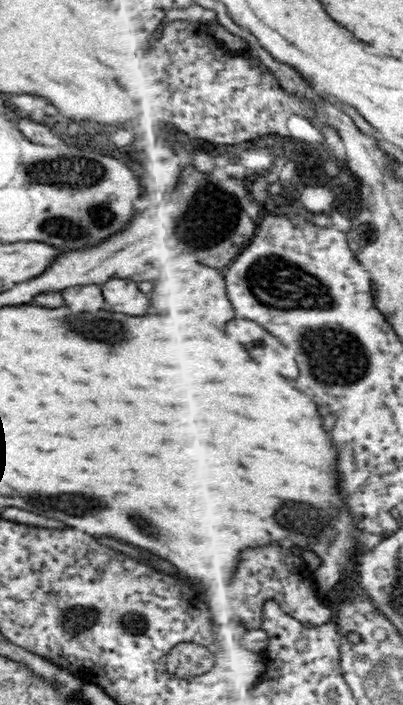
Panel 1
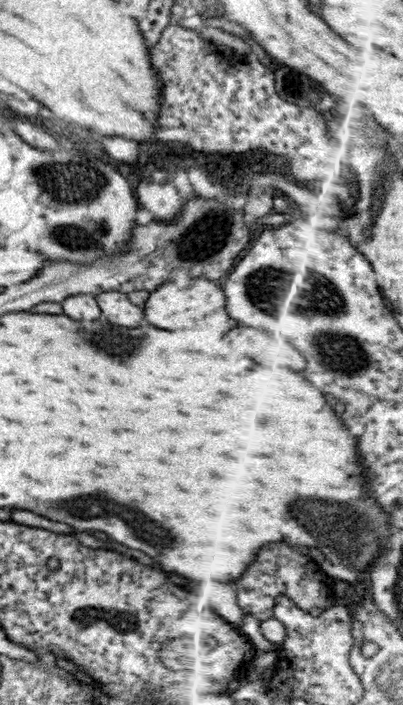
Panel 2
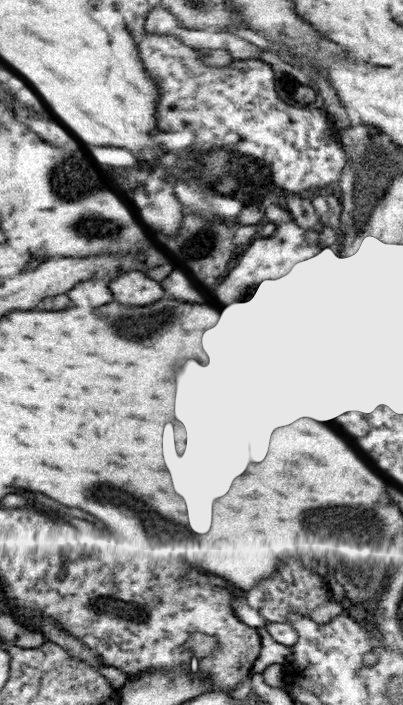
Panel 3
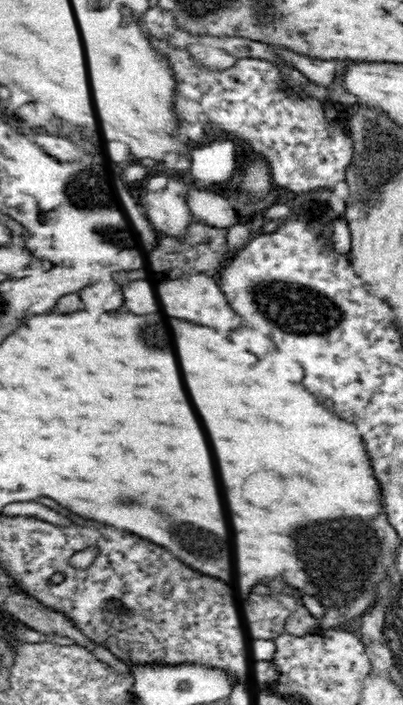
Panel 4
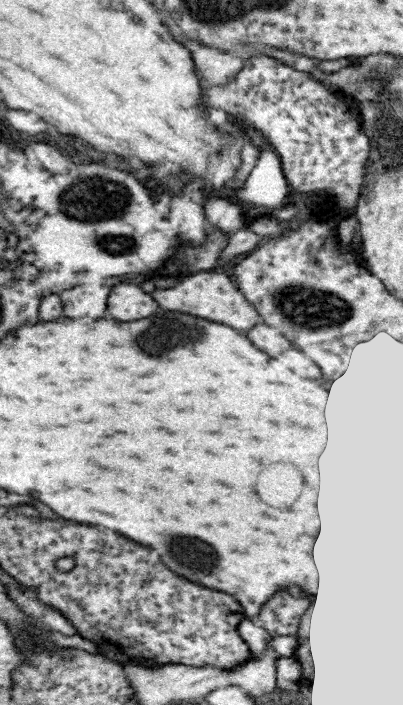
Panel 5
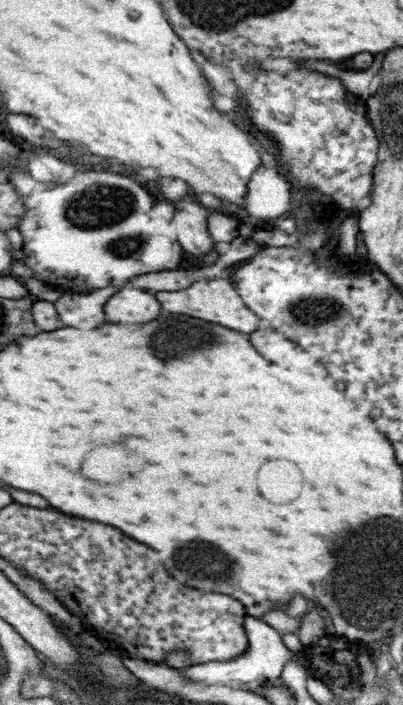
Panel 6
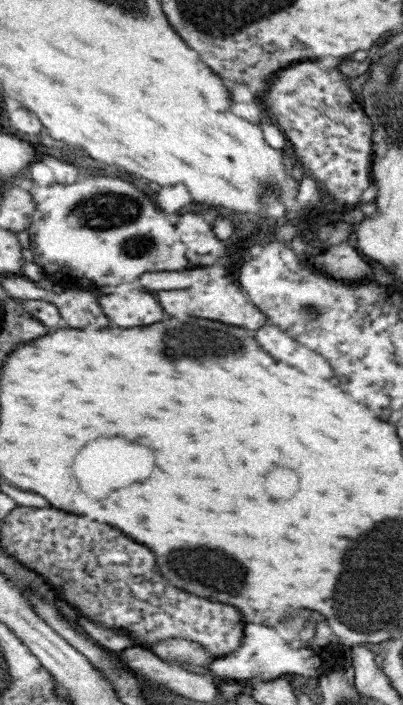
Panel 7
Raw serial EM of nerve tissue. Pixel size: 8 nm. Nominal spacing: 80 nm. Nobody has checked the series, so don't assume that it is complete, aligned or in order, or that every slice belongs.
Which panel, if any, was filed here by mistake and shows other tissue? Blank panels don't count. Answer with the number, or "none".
none

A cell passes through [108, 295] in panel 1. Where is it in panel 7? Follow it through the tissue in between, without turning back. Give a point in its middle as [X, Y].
[125, 310]

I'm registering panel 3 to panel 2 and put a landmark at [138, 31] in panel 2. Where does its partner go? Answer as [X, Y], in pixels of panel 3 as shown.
[121, 35]

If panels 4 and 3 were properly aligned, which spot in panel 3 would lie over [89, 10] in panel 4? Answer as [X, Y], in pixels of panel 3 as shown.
[86, 11]

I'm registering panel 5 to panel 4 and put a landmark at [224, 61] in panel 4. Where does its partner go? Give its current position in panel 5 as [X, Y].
[234, 59]

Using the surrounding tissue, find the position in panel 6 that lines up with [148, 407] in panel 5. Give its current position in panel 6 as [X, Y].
[150, 406]

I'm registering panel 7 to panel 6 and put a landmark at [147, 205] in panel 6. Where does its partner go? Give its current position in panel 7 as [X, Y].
[148, 206]

